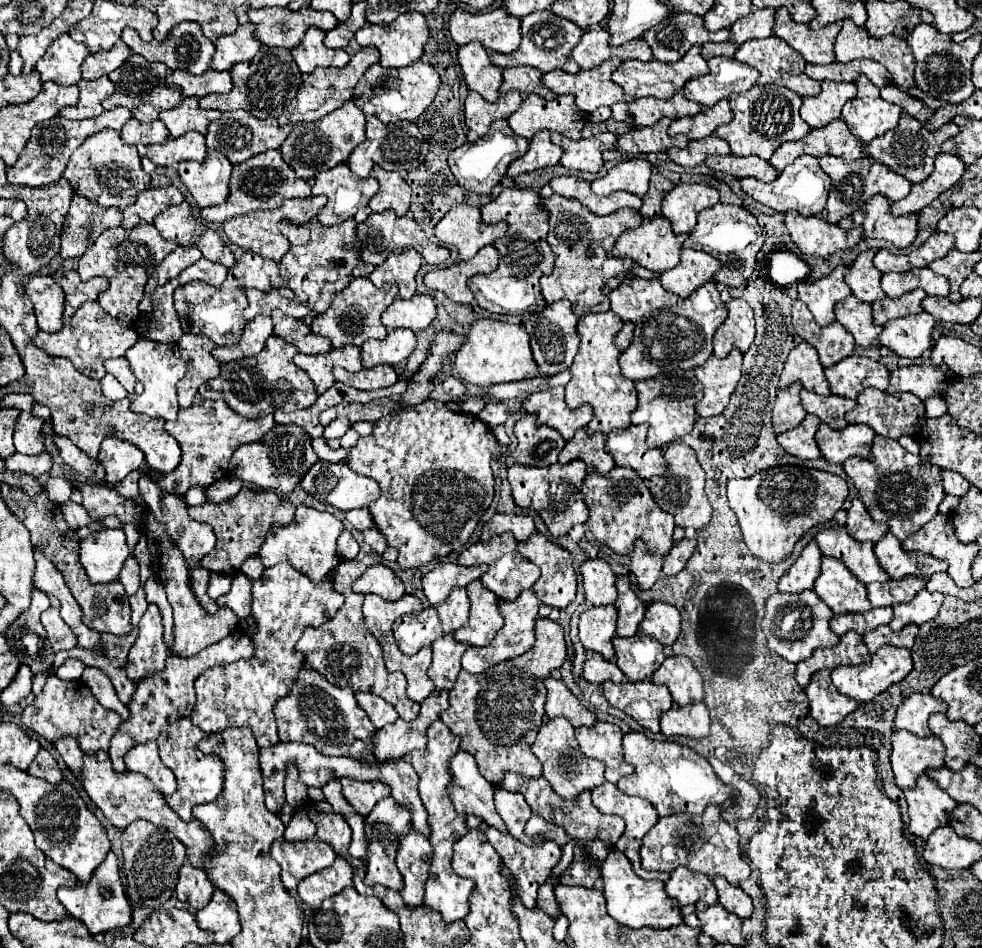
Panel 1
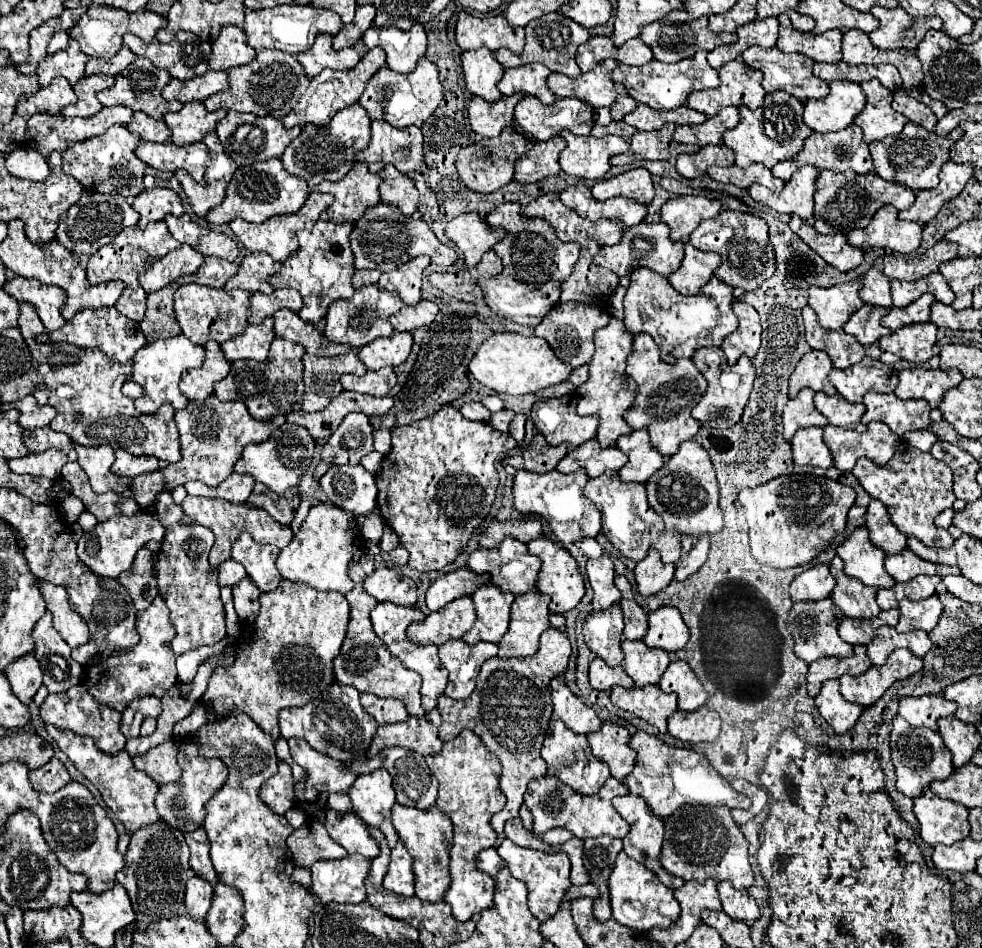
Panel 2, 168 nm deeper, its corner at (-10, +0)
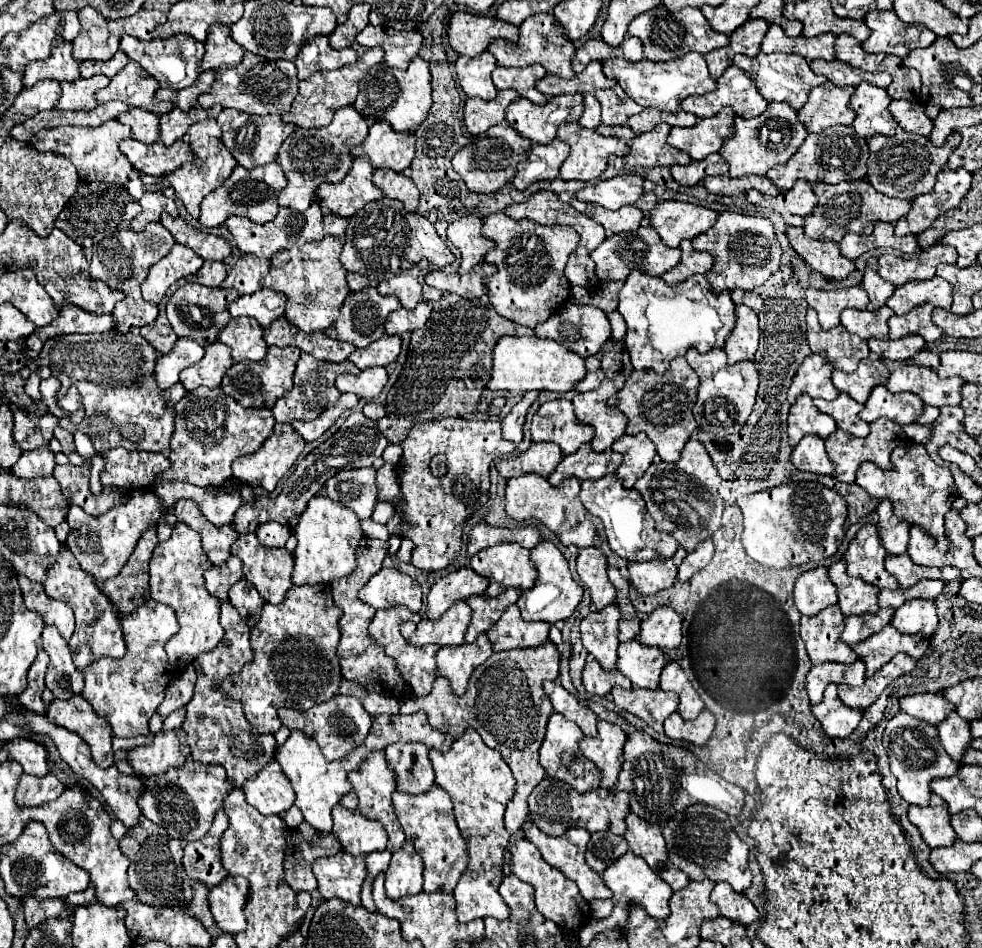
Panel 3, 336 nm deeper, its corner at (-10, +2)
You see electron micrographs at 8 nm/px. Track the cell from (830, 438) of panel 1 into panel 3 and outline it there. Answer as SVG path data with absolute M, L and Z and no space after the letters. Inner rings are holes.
M883 418L883 420L875 420L871 424L871 432L865 438L855 438L855 436L837 428L837 432L831 434L825 440L825 450L827 450L827 456L831 458L831 462L835 464L835 478L845 482L845 484L853 484L855 482L855 472L857 472L861 462L873 462L881 470L891 470L893 464L891 464L889 456L899 444L905 444L905 434L903 434L901 426L895 424L893 420Z

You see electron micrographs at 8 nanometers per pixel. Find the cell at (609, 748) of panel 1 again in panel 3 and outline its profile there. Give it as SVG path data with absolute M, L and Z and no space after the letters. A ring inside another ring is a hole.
M609 722L597 724L597 736L583 736L579 740L579 750L601 770L599 788L613 788L617 784L617 774L623 766L623 744L625 732Z

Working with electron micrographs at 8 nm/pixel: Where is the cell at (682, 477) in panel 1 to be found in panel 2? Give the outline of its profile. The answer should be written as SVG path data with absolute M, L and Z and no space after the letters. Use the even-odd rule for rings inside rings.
M695 440L681 444L679 452L669 456L665 466L647 480L647 500L659 512L669 528L677 528L681 534L699 536L701 532L719 532L723 528L723 512L717 504L719 486L715 480L715 468Z

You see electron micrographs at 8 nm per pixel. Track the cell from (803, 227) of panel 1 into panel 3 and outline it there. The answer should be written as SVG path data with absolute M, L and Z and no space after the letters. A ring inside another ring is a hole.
M789 228L787 238L795 254L807 262L813 270L821 272L827 278L847 278L855 270L855 262L843 258L835 242L819 242L805 236L803 228Z

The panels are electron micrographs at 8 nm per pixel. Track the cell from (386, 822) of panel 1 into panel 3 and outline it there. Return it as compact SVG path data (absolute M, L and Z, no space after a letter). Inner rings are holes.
M405 842L391 858L385 874L385 890L391 900L423 892L423 860L413 844Z

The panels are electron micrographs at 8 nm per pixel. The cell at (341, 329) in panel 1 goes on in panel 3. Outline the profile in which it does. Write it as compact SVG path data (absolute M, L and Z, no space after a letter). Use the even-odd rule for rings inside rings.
M375 288L351 292L335 322L337 340L351 342L357 348L369 346L385 334L385 318L395 308L399 308L399 300L395 296L381 296Z

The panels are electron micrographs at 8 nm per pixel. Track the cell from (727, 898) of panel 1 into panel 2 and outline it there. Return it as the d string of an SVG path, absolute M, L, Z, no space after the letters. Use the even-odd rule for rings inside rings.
M719 882L717 890L719 890L719 898L721 898L721 904L723 904L723 910L731 918L741 920L747 926L751 926L759 918L759 906L747 892L735 890L731 886L731 882Z

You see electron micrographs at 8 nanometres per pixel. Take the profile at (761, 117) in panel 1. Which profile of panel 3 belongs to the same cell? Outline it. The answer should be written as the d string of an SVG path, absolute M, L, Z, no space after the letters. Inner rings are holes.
M779 102L769 104L767 110L757 118L745 120L741 116L735 116L735 138L725 140L719 154L723 156L723 160L727 160L731 178L743 178L747 174L765 176L767 170L775 164L785 164L797 152L805 138L807 130L803 128L803 124L799 124L797 112L789 104Z

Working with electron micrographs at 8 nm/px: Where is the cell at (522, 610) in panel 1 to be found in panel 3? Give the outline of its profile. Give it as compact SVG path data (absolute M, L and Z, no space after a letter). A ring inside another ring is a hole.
M511 604L503 612L499 622L487 632L487 636L493 644L493 652L513 648L535 648L547 642L549 628L551 626L547 622L525 622L517 604Z

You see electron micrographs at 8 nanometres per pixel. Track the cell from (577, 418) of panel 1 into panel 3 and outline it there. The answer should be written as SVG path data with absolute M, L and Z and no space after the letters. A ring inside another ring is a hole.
M553 400L541 404L531 422L533 442L555 442L565 456L573 454L581 444L587 444L593 436L593 428L575 424L571 400Z

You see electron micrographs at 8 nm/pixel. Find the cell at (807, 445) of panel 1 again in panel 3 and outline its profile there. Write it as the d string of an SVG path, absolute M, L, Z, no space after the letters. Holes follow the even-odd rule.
M805 436L791 452L791 462L801 472L825 474L831 476L835 472L833 462L827 458L823 440L819 436Z

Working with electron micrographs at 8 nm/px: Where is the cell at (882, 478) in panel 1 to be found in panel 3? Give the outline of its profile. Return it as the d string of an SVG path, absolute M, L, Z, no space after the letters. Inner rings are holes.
M907 444L907 446L895 448L893 454L891 454L891 462L895 464L895 468L891 472L881 470L871 462L863 462L857 470L857 480L855 482L869 496L873 496L877 500L889 498L893 502L895 516L899 516L901 520L905 520L913 526L921 526L931 536L935 536L937 546L941 550L947 550L949 544L947 544L947 538L945 538L943 516L951 510L951 502L957 498L951 472L947 468L937 466L931 460L931 456L927 454L923 444Z

